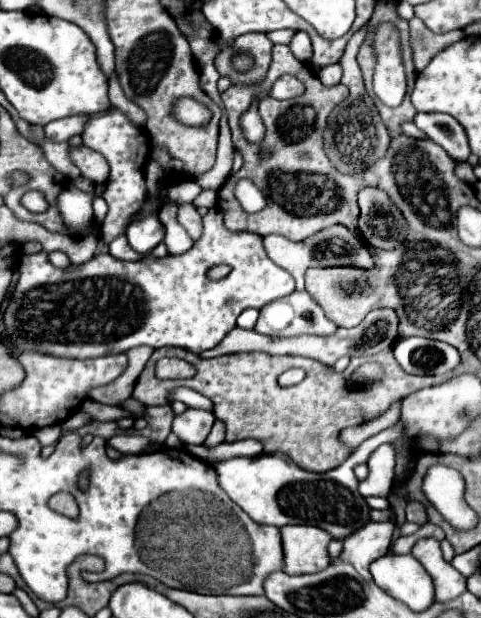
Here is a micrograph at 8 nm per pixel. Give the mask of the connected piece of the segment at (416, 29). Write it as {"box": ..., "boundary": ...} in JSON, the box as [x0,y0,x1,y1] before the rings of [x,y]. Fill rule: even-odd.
{"box":[409,17,465,71],"boundary":[[[413,17],[409,21],[409,27],[411,27],[411,47],[417,71],[423,71],[437,53],[441,53],[445,47],[465,37],[463,31],[449,31],[445,35],[431,33],[431,29],[427,29],[427,25],[419,17]]]}

